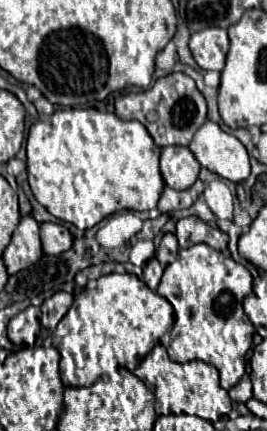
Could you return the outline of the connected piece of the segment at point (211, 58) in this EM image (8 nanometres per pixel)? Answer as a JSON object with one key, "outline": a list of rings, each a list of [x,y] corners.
{"outline":[[[208,27],[190,37],[190,51],[202,69],[222,71],[228,53],[228,33],[222,27]]]}

